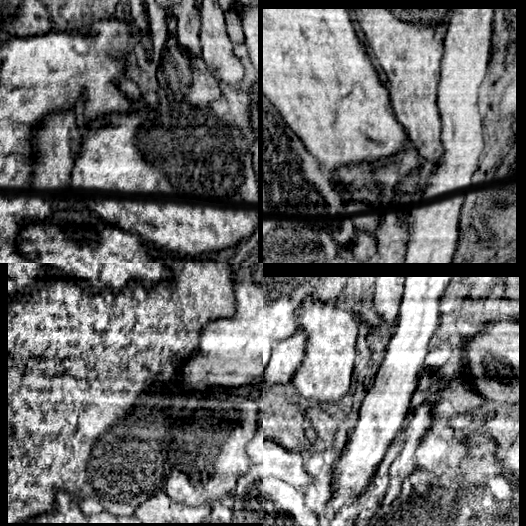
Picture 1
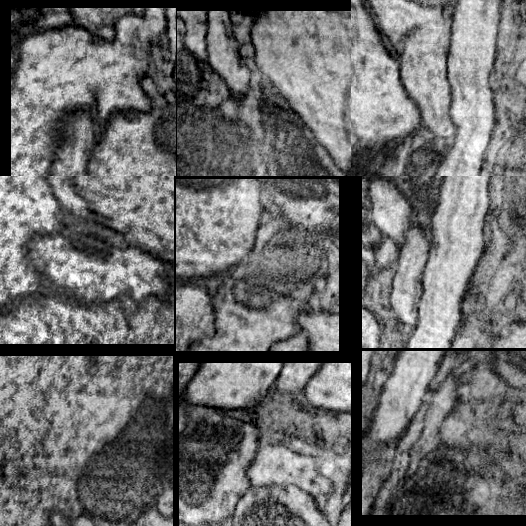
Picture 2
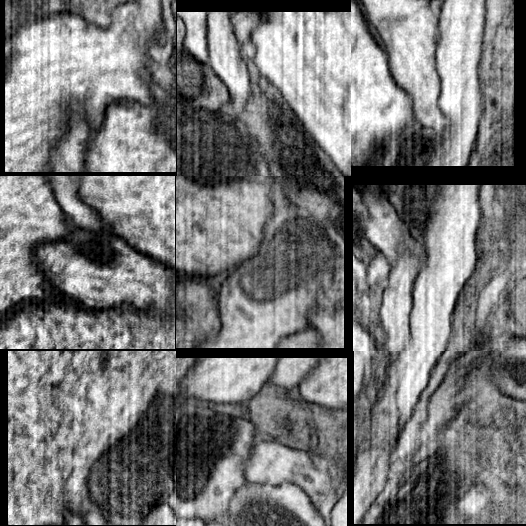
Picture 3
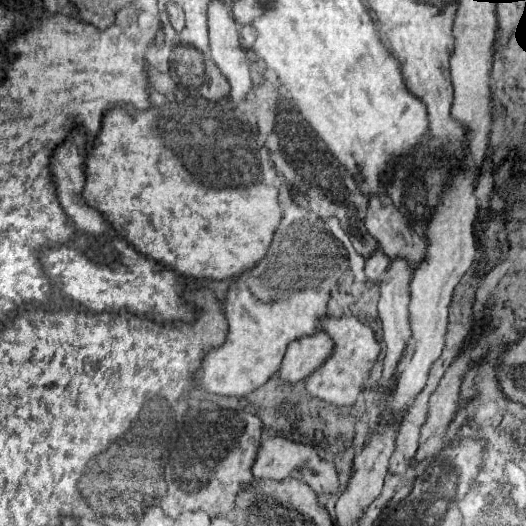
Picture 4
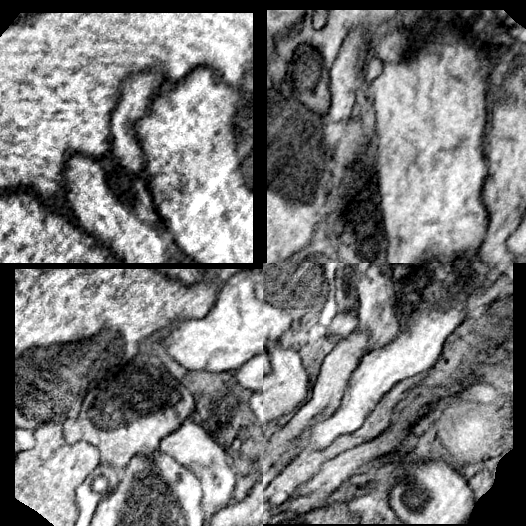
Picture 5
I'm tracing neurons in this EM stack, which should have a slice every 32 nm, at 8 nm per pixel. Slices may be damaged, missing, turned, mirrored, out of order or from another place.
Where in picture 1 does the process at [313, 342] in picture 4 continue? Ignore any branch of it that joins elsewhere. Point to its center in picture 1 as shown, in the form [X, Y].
[281, 370]

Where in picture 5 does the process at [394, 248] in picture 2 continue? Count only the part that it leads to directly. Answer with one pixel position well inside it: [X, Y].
[342, 325]

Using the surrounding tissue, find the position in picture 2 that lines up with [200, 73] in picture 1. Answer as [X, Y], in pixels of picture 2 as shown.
[206, 76]

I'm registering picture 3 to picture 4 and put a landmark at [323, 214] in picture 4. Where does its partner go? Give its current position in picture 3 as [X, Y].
[316, 211]

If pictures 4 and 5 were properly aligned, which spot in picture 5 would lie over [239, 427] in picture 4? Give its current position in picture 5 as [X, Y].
[172, 397]

